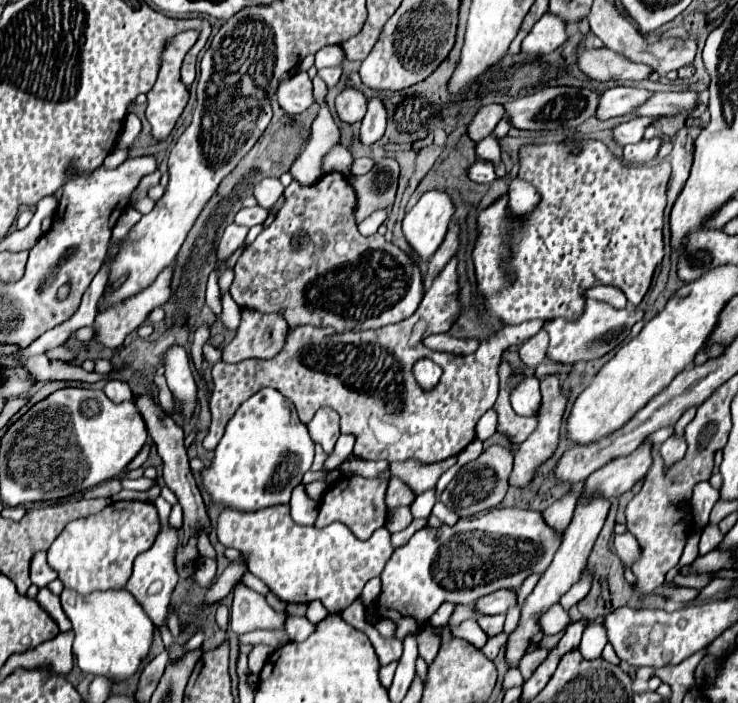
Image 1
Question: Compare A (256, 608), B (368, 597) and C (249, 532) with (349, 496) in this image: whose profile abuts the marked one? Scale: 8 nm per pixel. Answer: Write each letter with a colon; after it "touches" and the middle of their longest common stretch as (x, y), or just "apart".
A: apart
B: apart
C: touches (349, 529)

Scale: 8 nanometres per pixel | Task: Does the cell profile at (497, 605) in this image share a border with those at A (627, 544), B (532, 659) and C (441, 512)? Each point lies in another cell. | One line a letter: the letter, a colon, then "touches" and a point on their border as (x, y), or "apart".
A: apart
B: apart
C: apart

